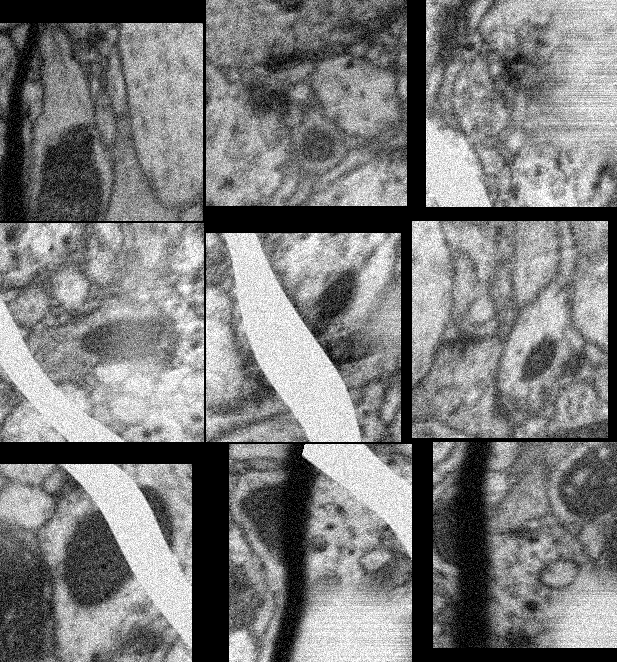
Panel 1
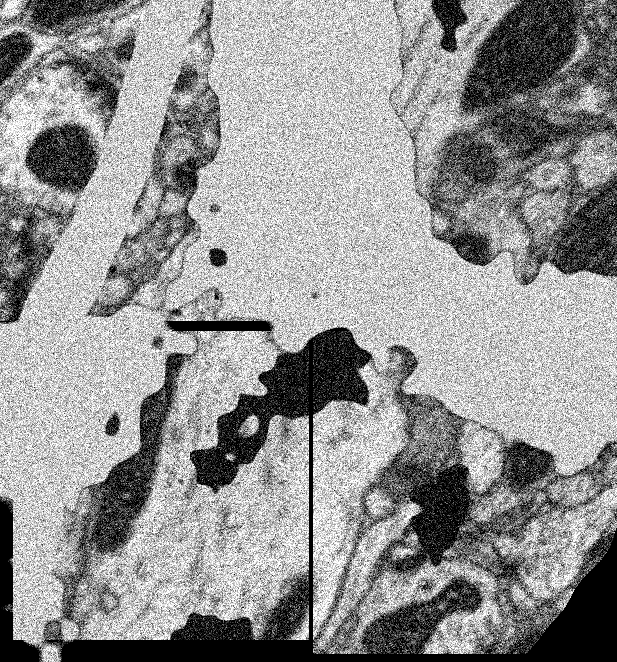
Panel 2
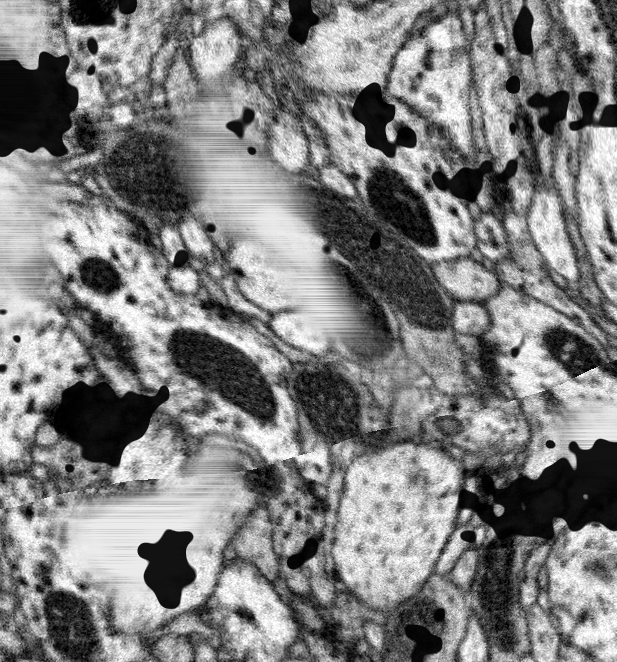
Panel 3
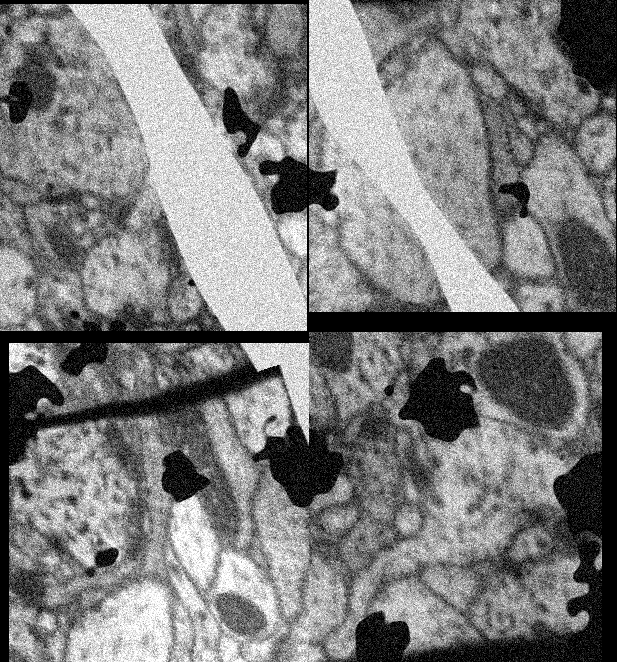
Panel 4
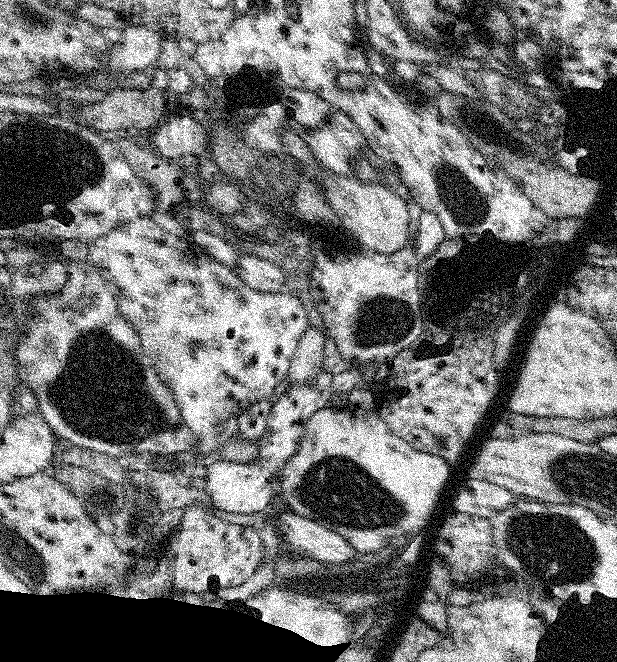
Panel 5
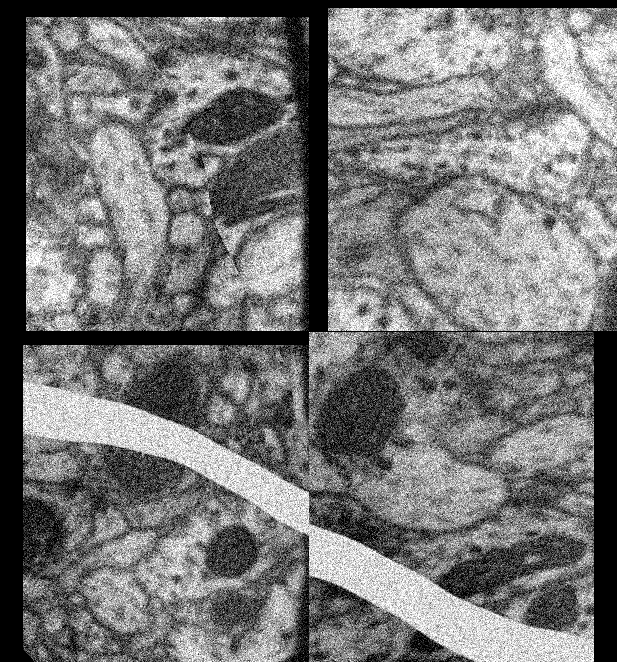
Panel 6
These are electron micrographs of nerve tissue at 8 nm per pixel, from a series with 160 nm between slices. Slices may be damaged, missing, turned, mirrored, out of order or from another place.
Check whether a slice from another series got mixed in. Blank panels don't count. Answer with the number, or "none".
2

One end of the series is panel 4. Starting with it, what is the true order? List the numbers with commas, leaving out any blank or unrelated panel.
4, 5, 1, 3, 6

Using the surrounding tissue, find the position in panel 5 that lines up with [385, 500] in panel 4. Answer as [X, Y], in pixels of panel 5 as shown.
[249, 242]

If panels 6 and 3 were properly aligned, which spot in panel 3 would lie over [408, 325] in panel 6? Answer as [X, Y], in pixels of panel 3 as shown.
[329, 462]

